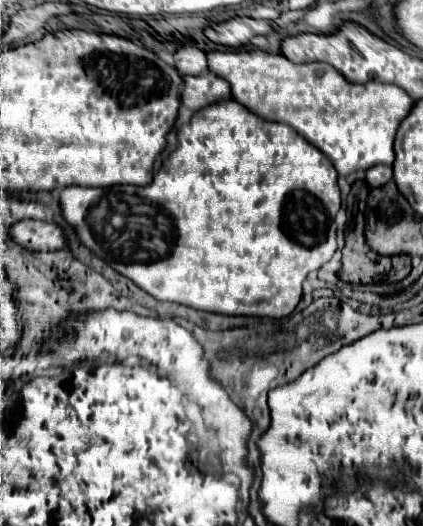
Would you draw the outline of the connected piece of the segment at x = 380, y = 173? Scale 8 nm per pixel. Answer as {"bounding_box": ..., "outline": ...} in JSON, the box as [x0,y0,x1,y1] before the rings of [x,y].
{"bounding_box":[365,166,393,188],"outline":[[[373,166],[365,172],[365,182],[369,188],[377,188],[377,186],[383,186],[391,180],[393,172],[391,172],[391,166]]]}

